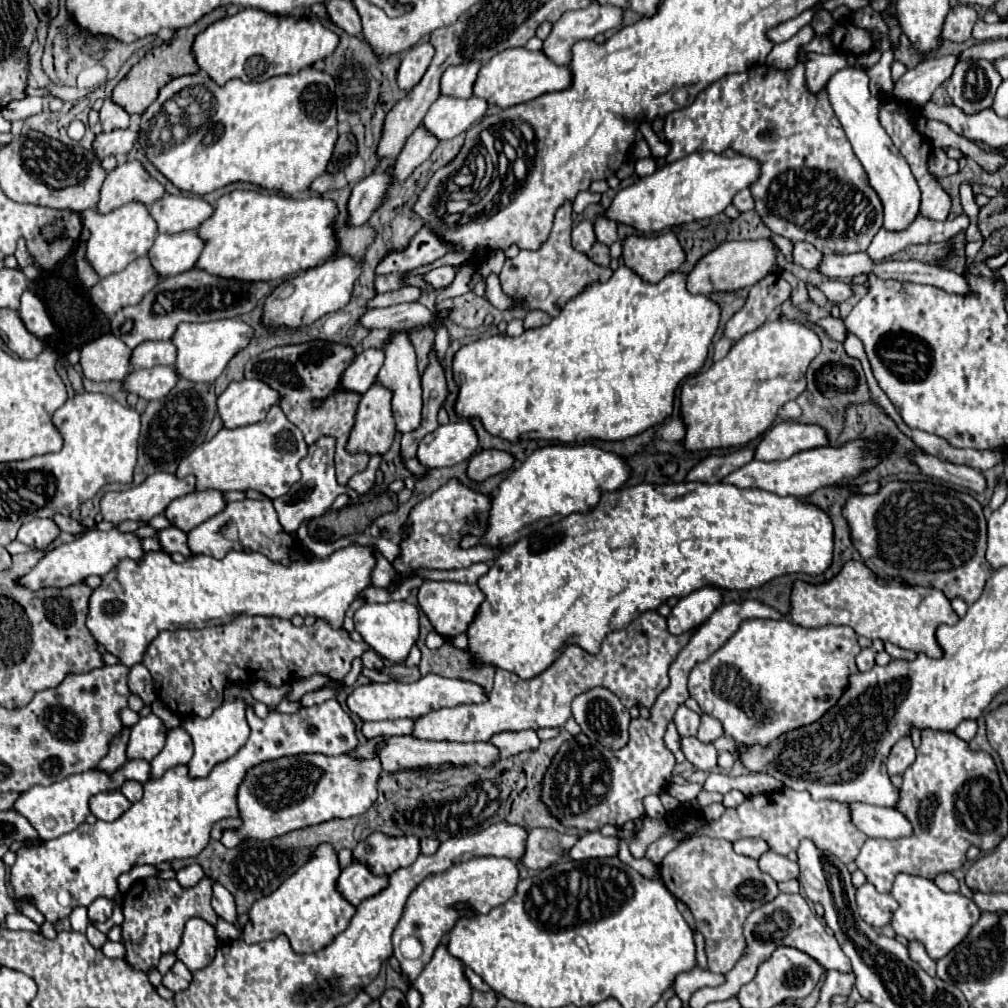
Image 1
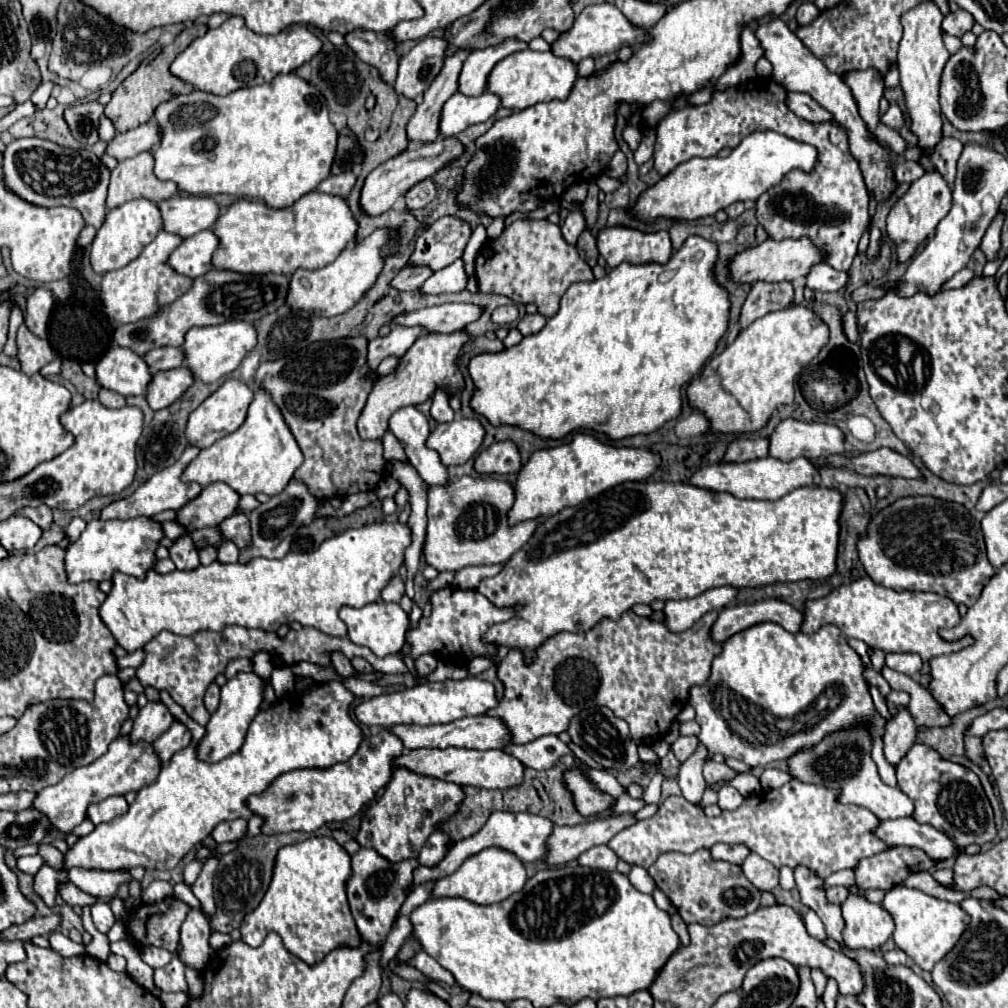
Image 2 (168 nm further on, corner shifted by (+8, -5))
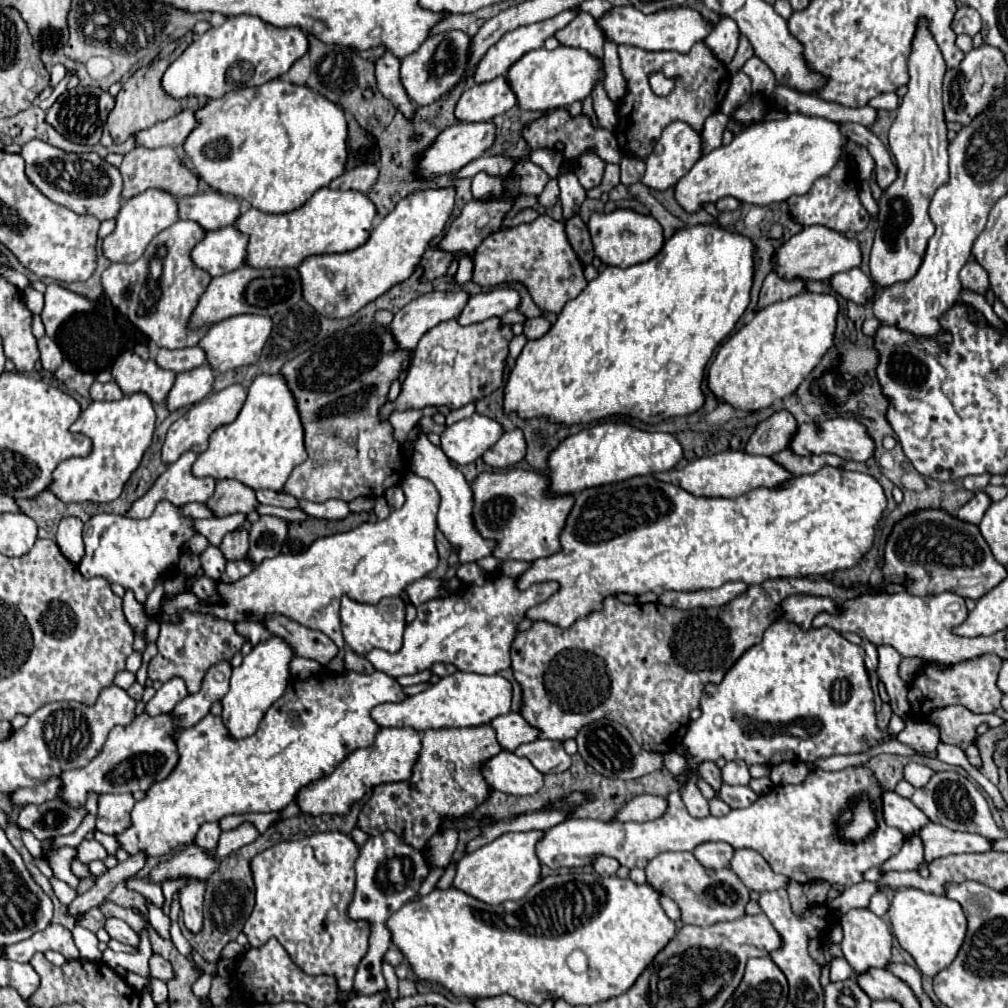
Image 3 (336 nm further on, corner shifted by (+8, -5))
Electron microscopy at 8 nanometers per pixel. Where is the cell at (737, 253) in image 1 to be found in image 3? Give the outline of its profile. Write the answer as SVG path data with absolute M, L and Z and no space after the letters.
M812 225L802 229L802 233L794 235L786 245L782 245L782 249L778 249L774 257L774 267L778 269L778 273L782 273L782 277L786 279L802 277L806 281L810 279L826 281L836 273L860 267L860 263L862 263L862 251L860 251L858 239L844 237L842 233L822 225Z

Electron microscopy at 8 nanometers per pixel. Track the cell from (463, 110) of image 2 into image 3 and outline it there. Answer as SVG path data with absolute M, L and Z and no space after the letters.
M500 75L464 91L456 105L456 117L460 121L490 121L514 105L516 95L508 79Z

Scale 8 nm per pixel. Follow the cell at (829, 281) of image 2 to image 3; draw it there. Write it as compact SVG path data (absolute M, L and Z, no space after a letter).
M860 269L838 273L830 279L830 283L836 293L840 293L844 299L854 301L856 305L864 305L866 301L872 301L876 295L870 277L864 275Z

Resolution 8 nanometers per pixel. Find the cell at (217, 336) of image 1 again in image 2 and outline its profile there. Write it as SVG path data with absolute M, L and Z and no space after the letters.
M228 321L214 327L194 327L184 335L182 351L186 355L186 367L194 379L202 383L214 383L220 377L232 373L250 349L256 345L256 329L248 321Z

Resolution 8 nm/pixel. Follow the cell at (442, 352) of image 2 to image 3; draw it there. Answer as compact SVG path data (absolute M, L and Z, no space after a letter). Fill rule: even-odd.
M500 317L486 319L474 325L460 325L456 319L438 323L432 327L418 343L414 351L412 363L406 373L406 381L402 391L394 403L386 403L380 409L380 417L388 419L388 415L398 409L424 409L424 407L448 407L460 409L468 403L474 403L502 385L504 365L508 357L508 343L514 337L512 325L502 325ZM436 347L444 349L444 359L432 363L428 361L428 353Z

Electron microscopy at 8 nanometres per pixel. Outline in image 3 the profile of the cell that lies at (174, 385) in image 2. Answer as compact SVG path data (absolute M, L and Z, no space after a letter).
M206 363L198 369L176 375L176 383L174 383L172 391L168 393L166 405L170 411L194 405L194 403L202 401L204 397L208 397L212 387L214 387L214 371Z

